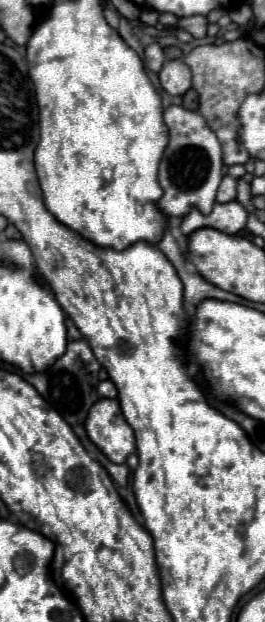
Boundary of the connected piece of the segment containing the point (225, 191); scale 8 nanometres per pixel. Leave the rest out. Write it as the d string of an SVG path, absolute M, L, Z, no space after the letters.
M224 176L216 194L216 202L230 202L236 200L236 180L232 176Z

